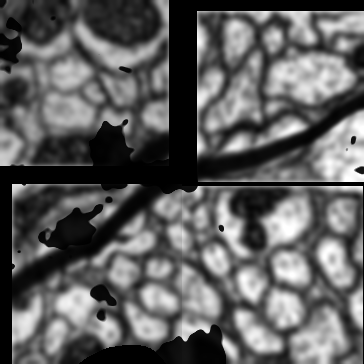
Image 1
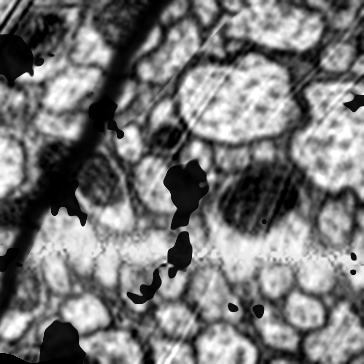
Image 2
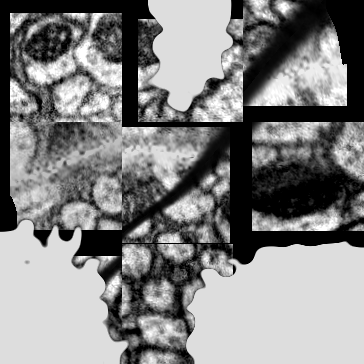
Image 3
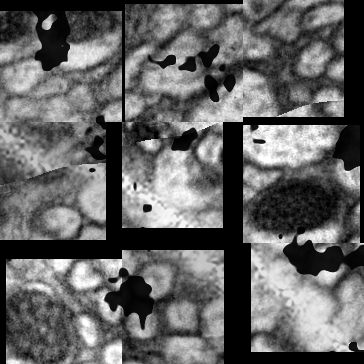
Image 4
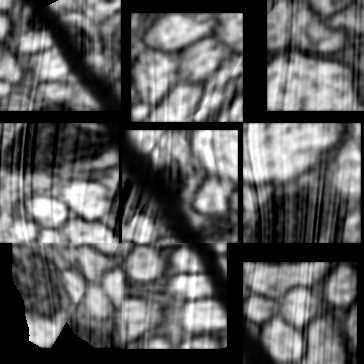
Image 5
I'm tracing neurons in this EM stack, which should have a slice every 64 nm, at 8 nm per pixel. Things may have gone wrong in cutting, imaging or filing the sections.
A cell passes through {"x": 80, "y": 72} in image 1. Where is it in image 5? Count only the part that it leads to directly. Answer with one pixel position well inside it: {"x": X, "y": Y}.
{"x": 54, "y": 63}

